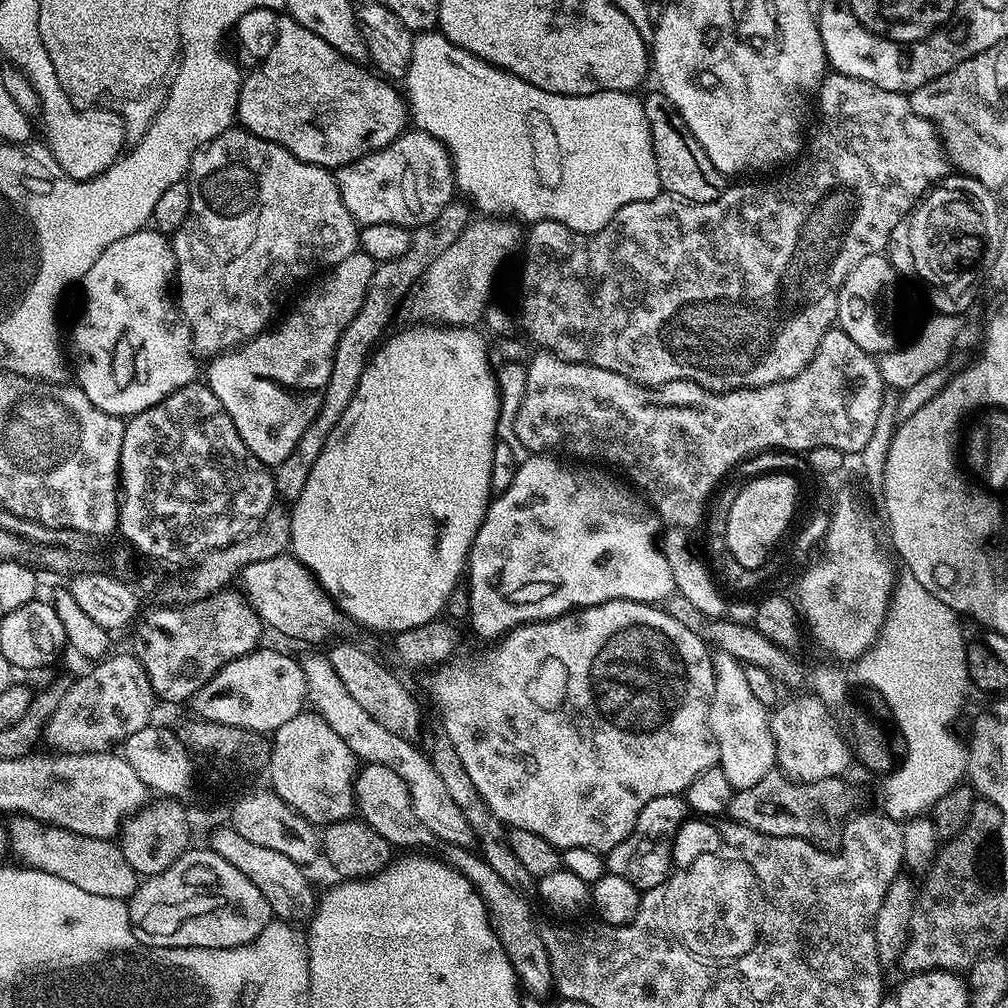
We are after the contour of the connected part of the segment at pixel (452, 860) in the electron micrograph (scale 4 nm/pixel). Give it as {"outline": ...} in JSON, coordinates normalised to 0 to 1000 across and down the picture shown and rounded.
{"outline":[[[445,837],[439,842],[440,856],[448,858],[459,867],[474,883],[476,893],[484,904],[484,913],[492,924],[494,935],[498,935],[498,942],[502,942],[502,950],[506,950],[506,958],[510,958],[512,970],[517,981],[528,990],[543,990],[549,987],[548,959],[542,946],[542,935],[538,935],[538,927],[532,913],[528,910],[526,893],[511,885],[498,873],[488,859],[483,858],[479,851],[467,840],[456,840]]]}

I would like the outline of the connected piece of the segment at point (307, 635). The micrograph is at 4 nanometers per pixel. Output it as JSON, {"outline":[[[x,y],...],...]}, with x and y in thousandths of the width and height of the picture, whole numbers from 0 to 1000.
{"outline":[[[289,550],[252,558],[237,568],[236,575],[242,578],[240,587],[246,598],[269,626],[271,623],[290,635],[307,635],[310,638],[307,640],[313,641],[316,635],[324,633],[325,623],[333,619],[335,604],[332,594],[321,586],[309,565]]]}

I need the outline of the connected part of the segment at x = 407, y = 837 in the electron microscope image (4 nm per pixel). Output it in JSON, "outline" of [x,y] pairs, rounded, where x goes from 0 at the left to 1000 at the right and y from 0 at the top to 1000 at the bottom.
{"outline":[[[361,758],[353,767],[352,787],[352,805],[356,813],[379,827],[385,837],[394,842],[401,841],[397,843],[413,843],[416,837],[430,836],[431,830],[427,823],[411,810],[405,782],[395,772],[395,768],[386,762],[378,758]]]}

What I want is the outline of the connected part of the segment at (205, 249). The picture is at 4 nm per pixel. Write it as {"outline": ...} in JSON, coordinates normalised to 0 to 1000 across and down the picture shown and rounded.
{"outline":[[[231,125],[226,130],[216,133],[216,137],[212,137],[207,143],[197,147],[192,153],[190,164],[187,166],[185,182],[188,188],[188,212],[183,223],[170,235],[170,240],[175,253],[173,282],[176,287],[179,285],[177,310],[182,320],[183,317],[187,320],[184,322],[186,328],[190,331],[190,347],[195,354],[217,353],[219,349],[229,349],[251,337],[267,324],[266,316],[270,313],[270,305],[273,304],[281,286],[288,285],[293,278],[302,278],[310,273],[313,275],[318,268],[331,265],[335,260],[339,260],[339,256],[347,256],[347,252],[355,248],[355,223],[347,208],[343,208],[339,200],[339,192],[335,192],[332,174],[326,168],[300,161],[295,155],[288,153],[288,149],[272,141],[264,141],[251,131],[243,131],[241,126]]]}

